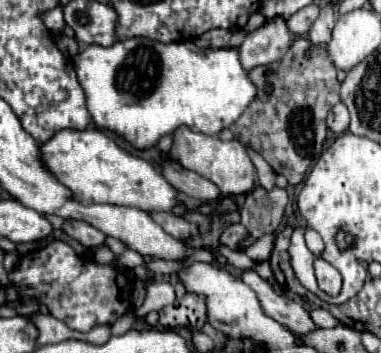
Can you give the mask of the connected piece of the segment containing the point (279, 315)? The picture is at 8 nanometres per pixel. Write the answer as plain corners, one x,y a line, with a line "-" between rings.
245,270
241,274
241,280
255,290
265,314
271,316
273,320
285,324
295,334
309,334
317,330
317,324
311,320
309,312
299,302
295,302
287,294
277,294
271,288
271,284
261,280
261,276
255,270

